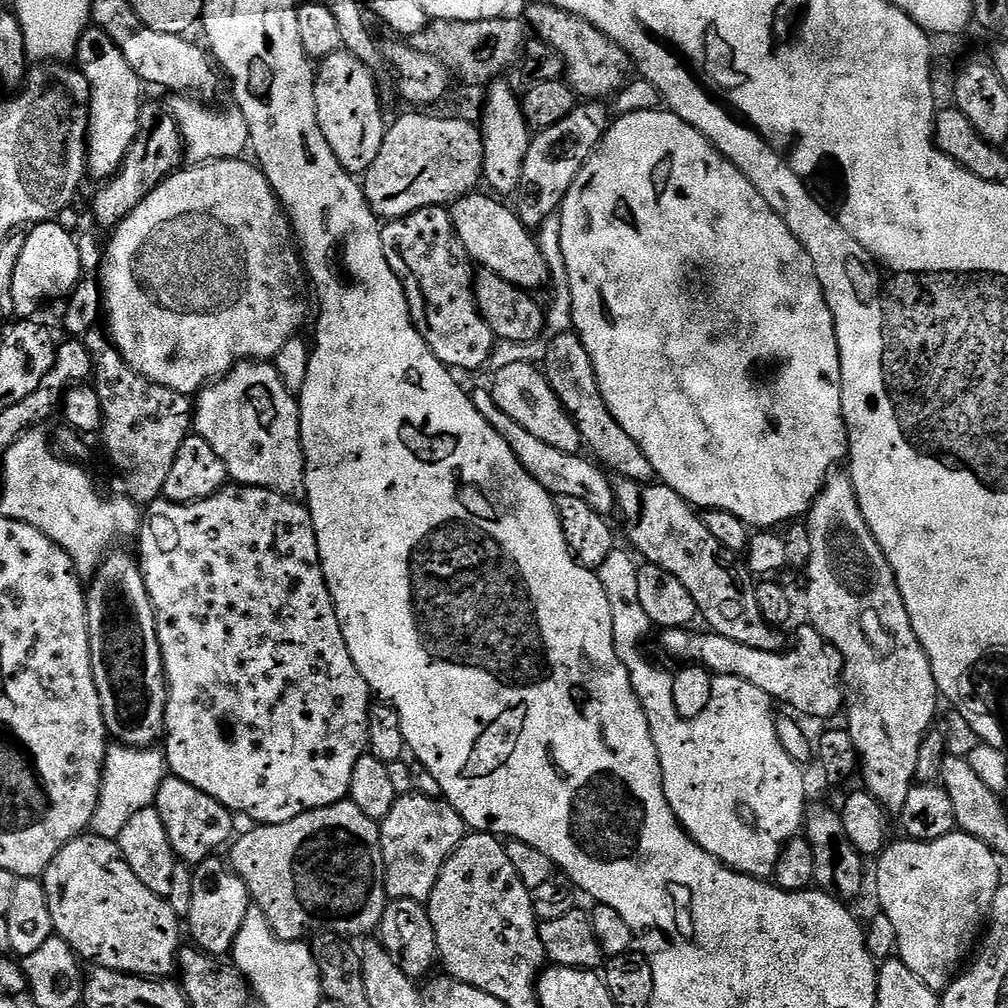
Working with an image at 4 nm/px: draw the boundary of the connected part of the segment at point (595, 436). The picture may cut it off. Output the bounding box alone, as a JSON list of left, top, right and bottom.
[542,331,657,484]

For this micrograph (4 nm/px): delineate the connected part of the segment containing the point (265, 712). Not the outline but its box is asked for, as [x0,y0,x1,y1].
[139,486,374,826]

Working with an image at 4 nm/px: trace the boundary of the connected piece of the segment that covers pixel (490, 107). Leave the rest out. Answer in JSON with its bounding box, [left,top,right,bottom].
[478,82,534,198]

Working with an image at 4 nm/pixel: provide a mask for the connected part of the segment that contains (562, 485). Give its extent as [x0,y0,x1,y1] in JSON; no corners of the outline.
[471,387,617,517]

